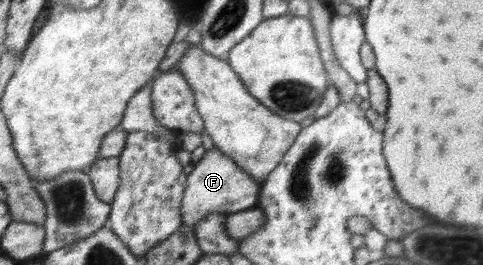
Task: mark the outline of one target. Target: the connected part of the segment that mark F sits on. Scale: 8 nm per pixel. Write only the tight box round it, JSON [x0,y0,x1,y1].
[181,147,261,228]

